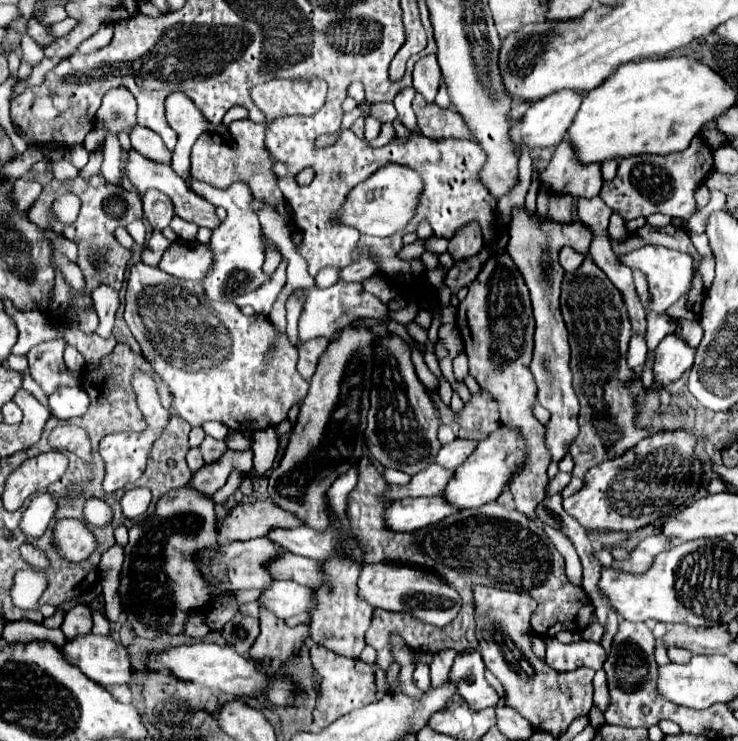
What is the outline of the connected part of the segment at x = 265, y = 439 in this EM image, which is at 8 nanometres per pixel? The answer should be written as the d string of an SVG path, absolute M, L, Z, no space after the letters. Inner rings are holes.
M267 427L263 431L253 433L253 467L257 475L265 473L277 455L277 427Z

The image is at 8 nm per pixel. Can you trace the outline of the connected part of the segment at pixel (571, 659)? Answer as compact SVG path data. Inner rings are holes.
M551 639L547 643L547 663L557 671L573 671L579 667L591 667L597 671L603 667L605 659L607 659L605 649L601 647L601 643L595 641L581 639L563 645L557 639Z

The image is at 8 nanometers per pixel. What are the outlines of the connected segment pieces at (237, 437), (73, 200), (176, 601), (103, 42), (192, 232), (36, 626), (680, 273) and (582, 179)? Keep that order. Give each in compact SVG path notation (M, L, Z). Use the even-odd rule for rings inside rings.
M236 431L233 437L225 438L228 449L236 451L244 451L250 448L251 440L249 437L243 436L239 431Z
M67 193L67 195L61 195L59 199L55 199L53 203L53 215L61 221L61 223L73 223L79 215L79 207L81 207L81 201L73 195L73 193Z
M187 483L165 493L157 501L155 511L143 523L135 523L129 529L119 593L127 621L139 637L157 639L163 633L183 633L191 609L207 609L217 597L205 585L195 563L195 551L217 545L215 525L213 499L197 493L197 489L191 489L191 483Z
M103 25L93 37L89 37L79 45L77 53L91 53L95 49L103 49L111 43L111 37L113 37L113 25Z
M173 217L171 223L169 223L169 227L177 233L177 237L181 241L185 241L185 243L195 241L195 235L197 235L197 225L195 223L187 223L187 221L179 219L179 217Z
M13 621L3 627L1 639L5 643L31 643L31 641L51 641L53 645L61 647L67 637L61 633L61 629L49 629L43 623L33 621Z
M647 245L637 251L631 251L627 255L621 255L619 261L631 269L639 269L647 277L649 293L651 293L651 309L655 313L663 313L669 305L673 305L683 293L689 291L691 287L691 277L693 277L693 259L687 253L679 253L667 247L655 247Z
M567 141L555 149L551 163L539 173L539 189L545 193L571 195L571 197L597 197L603 185L599 165L579 165Z

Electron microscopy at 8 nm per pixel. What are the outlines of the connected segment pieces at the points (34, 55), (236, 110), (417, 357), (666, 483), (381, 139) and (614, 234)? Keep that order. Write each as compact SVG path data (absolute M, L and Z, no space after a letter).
M23 33L21 37L21 51L23 59L27 59L31 65L37 65L43 59L43 47L39 47L37 41L33 41L27 33Z
M231 107L231 109L227 111L227 115L223 117L223 125L229 127L233 121L245 119L245 117L247 117L247 109L243 109L243 107Z
M413 347L413 365L415 365L415 371L417 371L419 381L421 381L429 391L435 391L437 385L439 385L439 379L427 369L427 365L425 365L425 361L423 361L423 355L417 353L415 347Z
M675 431L675 433L655 433L643 441L639 441L635 447L625 451L621 457L603 461L601 465L595 465L595 469L589 469L585 473L585 485L575 495L567 497L563 501L565 511L579 521L589 533L591 531L635 531L643 525L649 525L657 521L659 517L669 515L675 507L681 507L701 485L701 461L697 459L693 447L695 447L695 435L687 431Z
M383 123L383 125L381 125L381 133L379 133L379 137L377 137L375 141L371 141L371 145L373 145L373 147L383 147L383 145L391 143L393 139L395 139L393 125L391 125L391 123Z
M613 213L611 219L609 219L609 235L613 241L623 241L627 237L627 229L625 229L625 221Z

